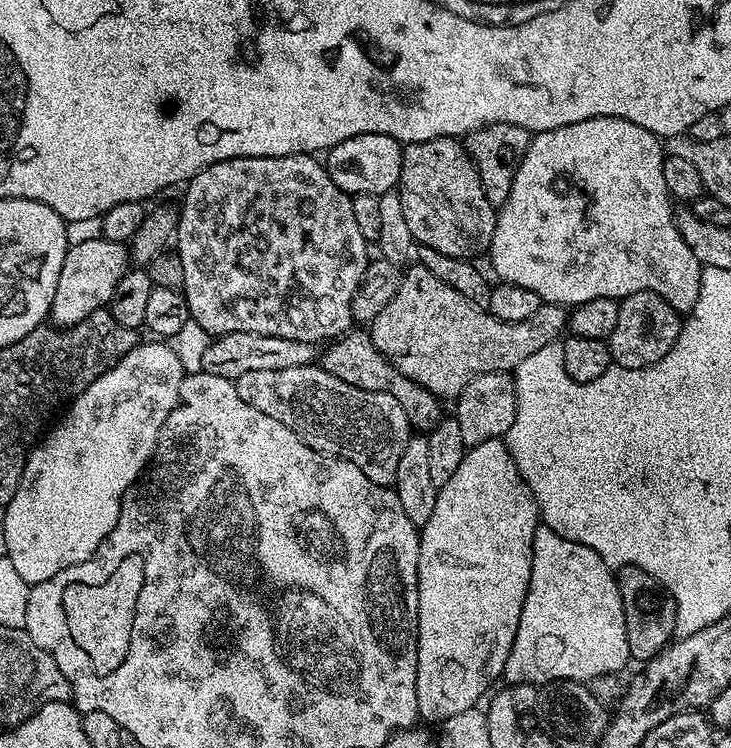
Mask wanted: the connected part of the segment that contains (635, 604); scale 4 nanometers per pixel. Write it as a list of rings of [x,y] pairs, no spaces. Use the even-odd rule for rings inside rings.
[[[626,566],[615,569],[616,585],[622,594],[622,610],[626,614],[626,646],[629,657],[633,661],[647,662],[655,656],[673,639],[676,630],[676,603],[669,592],[657,582],[646,570],[638,570],[638,566]]]

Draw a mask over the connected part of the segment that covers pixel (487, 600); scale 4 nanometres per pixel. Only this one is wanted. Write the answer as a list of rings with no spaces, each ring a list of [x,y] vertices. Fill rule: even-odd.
[[[503,439],[482,442],[478,446],[467,449],[458,470],[451,476],[450,482],[442,486],[436,493],[434,510],[430,513],[430,522],[419,529],[420,545],[418,546],[418,630],[416,631],[416,649],[418,650],[418,666],[416,667],[416,689],[418,690],[418,710],[420,720],[429,725],[439,725],[454,714],[462,714],[462,710],[477,707],[485,699],[486,693],[493,687],[492,683],[504,675],[506,658],[510,658],[510,650],[514,646],[514,638],[518,634],[518,618],[522,618],[522,606],[526,602],[526,594],[530,586],[530,570],[532,569],[532,547],[534,534],[538,527],[536,503],[532,500],[524,479],[516,470],[516,463],[510,454],[507,443]]]

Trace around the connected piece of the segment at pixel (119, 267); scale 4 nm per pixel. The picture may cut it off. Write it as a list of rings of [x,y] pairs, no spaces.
[[[97,239],[93,241],[78,242],[71,245],[62,262],[62,274],[58,274],[58,290],[54,294],[54,302],[50,313],[50,320],[56,326],[71,326],[90,318],[90,314],[107,309],[112,302],[112,295],[118,286],[120,277],[124,275],[130,264],[130,256],[124,244],[113,240]]]

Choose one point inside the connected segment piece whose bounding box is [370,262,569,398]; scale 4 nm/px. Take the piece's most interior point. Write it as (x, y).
(437, 337)

